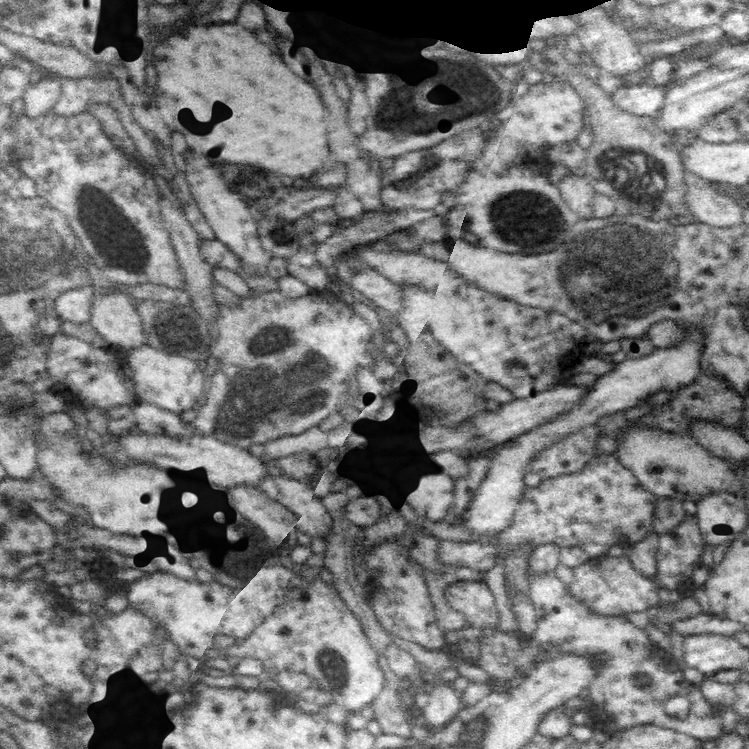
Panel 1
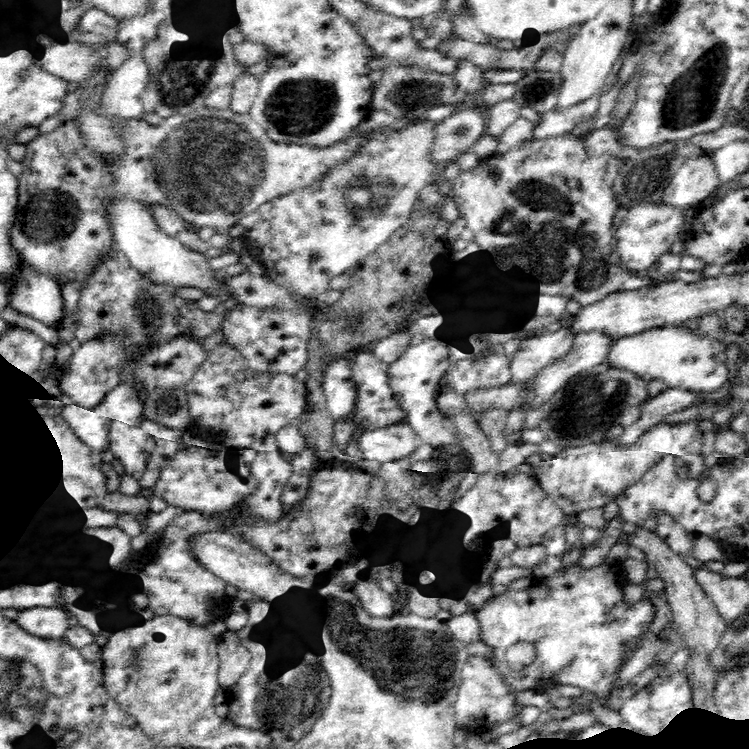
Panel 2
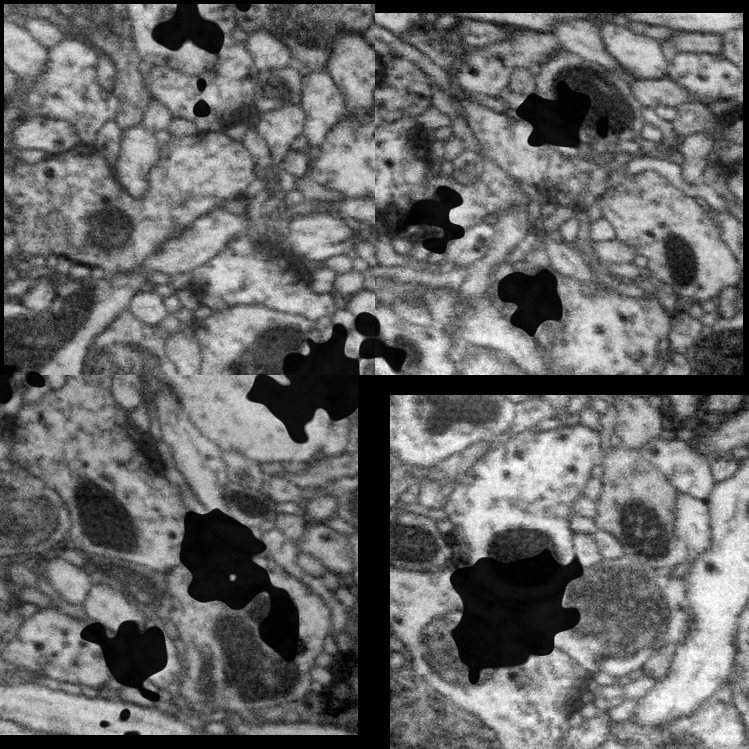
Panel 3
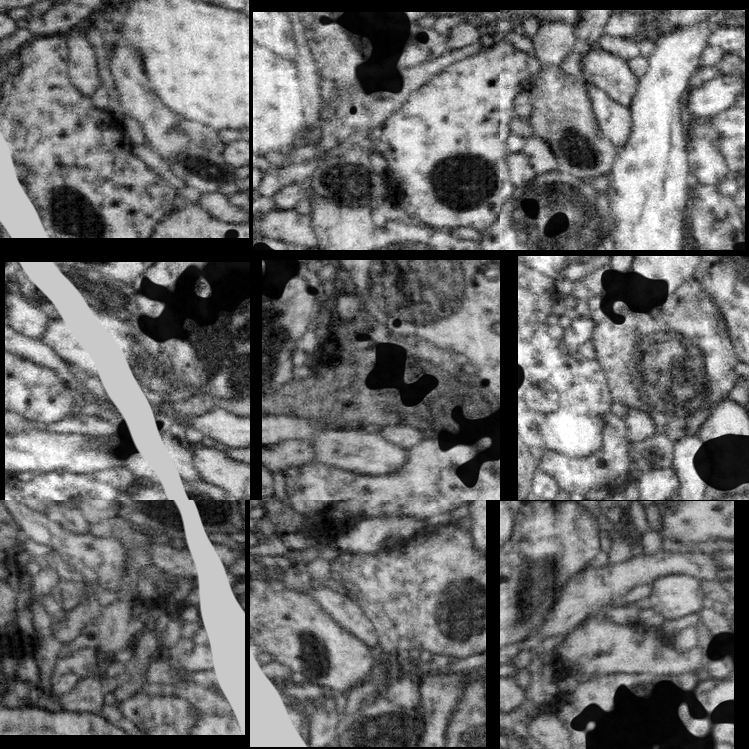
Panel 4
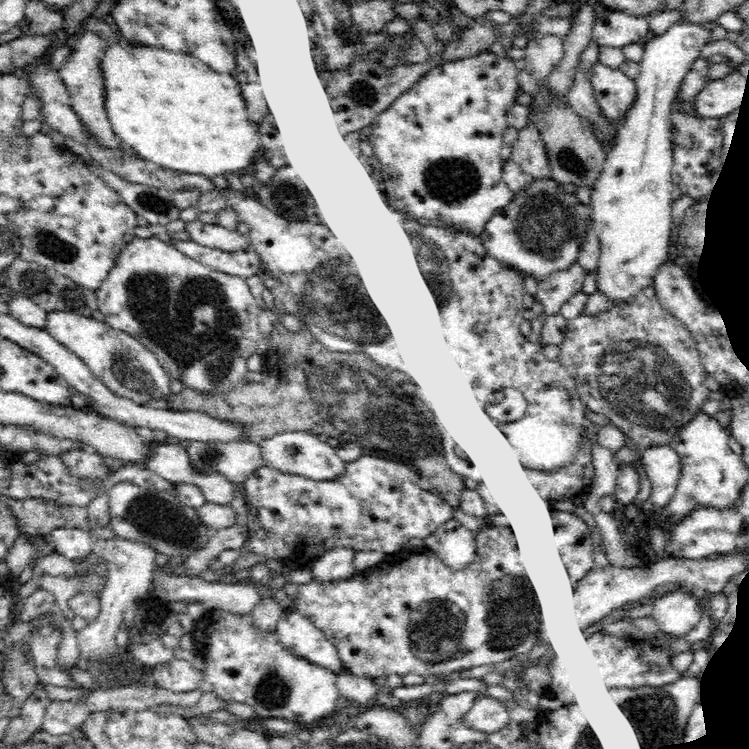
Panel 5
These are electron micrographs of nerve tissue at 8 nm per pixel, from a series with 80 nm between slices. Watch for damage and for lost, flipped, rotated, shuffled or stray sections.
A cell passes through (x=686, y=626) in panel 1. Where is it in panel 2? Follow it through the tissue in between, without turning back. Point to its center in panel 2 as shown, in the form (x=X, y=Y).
(x=97, y=518)

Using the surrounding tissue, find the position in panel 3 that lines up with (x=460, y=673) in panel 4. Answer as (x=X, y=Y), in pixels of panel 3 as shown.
(x=103, y=288)

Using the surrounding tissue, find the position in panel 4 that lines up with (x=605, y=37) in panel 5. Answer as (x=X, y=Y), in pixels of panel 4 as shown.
(x=614, y=31)

